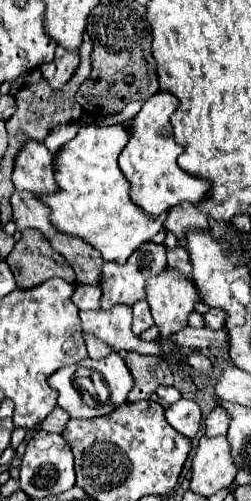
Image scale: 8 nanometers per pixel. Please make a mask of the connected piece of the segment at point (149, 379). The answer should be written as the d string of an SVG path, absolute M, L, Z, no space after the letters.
M129 352L125 356L125 362L135 378L135 386L129 392L129 402L149 400L157 386L171 386L173 374L165 358L161 356L145 356L139 352Z

